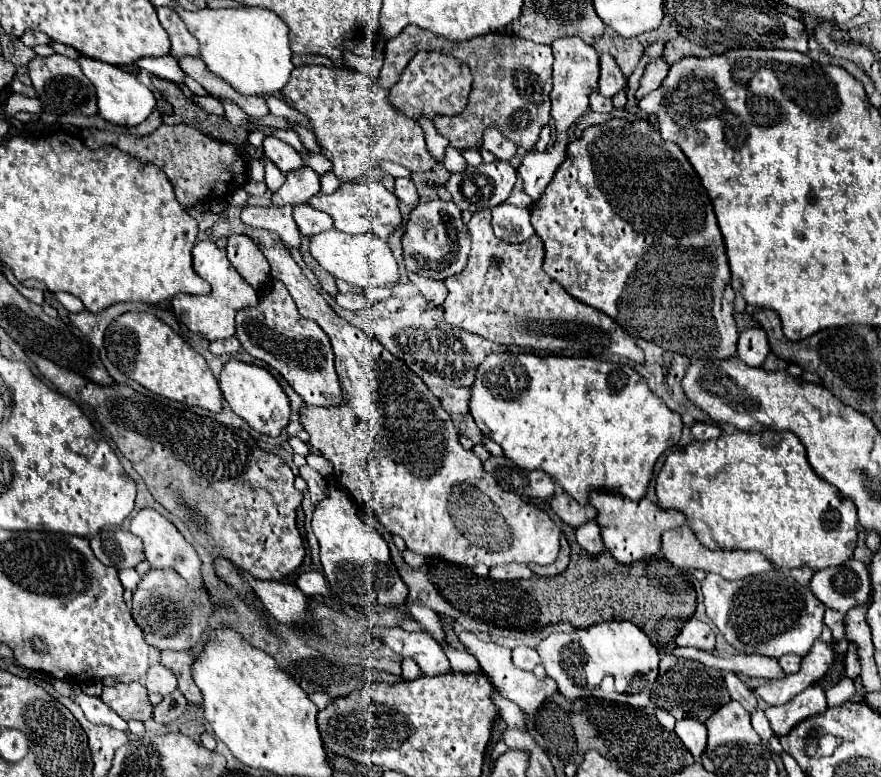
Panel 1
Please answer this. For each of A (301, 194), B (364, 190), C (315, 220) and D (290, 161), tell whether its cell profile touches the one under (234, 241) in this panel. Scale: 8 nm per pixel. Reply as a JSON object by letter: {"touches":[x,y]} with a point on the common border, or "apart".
{"A":"apart","B":"apart","C":"apart","D":"apart"}

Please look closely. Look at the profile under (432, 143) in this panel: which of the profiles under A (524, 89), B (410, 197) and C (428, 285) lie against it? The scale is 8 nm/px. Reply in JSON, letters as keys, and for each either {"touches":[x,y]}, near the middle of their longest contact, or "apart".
{"A":{"touches":[441,134]},"B":"apart","C":"apart"}

